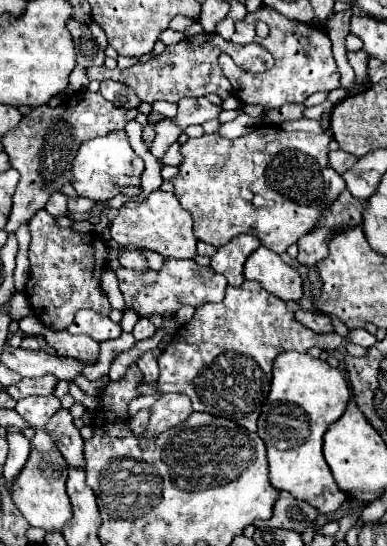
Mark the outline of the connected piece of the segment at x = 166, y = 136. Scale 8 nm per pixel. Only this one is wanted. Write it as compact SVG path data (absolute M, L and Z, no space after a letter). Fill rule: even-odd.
M163 119L161 123L157 123L157 135L155 135L155 141L153 141L153 145L151 145L151 153L157 157L159 165L165 165L165 163L163 163L163 155L165 155L167 147L169 147L171 143L175 143L181 133L183 133L183 131L181 131L179 127L175 127L169 119Z

